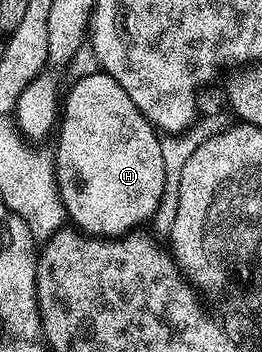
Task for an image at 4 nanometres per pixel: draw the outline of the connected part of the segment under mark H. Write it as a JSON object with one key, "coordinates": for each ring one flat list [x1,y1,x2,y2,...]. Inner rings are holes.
{"coordinates":[[95,72,96,74,84,74,72,87,68,90,68,95,62,98,62,117,58,122,58,133,60,139,56,142,56,154,54,153,54,165,56,168,56,186,60,189,60,199,64,205,64,213,69,219,72,218,77,227,83,230,83,233,93,236,123,236,140,222,147,223,151,219,155,210,159,206,160,197,164,190,164,181,166,180,166,170,163,160,162,138,158,130,151,122,148,121,142,111,134,104,134,100,130,100,130,96,126,96,126,88,122,88,122,84,118,84,118,80,114,80,114,76,103,72]]}

